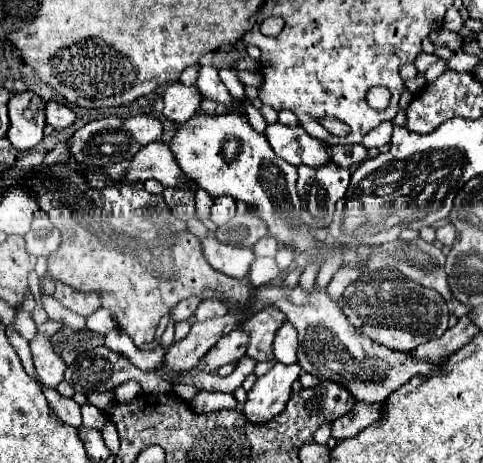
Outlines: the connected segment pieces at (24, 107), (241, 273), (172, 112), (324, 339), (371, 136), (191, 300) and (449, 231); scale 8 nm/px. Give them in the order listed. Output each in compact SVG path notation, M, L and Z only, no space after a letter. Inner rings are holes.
M30 91L14 93L8 101L8 113L10 113L10 129L6 137L16 149L24 151L42 143L42 131L46 125L44 105L36 93Z
M204 237L202 239L202 249L204 249L204 255L208 259L208 263L218 269L220 273L224 275L230 275L230 277L246 277L256 255L252 249L248 247L230 247L230 245L224 245L220 241L216 241L216 237Z
M174 83L164 91L164 111L162 115L178 125L186 123L200 107L200 91L196 87L186 87L182 83Z
M260 287L250 311L262 309L264 305L276 305L288 321L298 329L298 363L304 371L316 375L318 379L332 379L344 385L358 401L374 405L384 401L392 391L402 387L414 375L428 375L436 369L436 363L424 361L424 365L412 365L408 361L410 353L392 353L374 341L368 341L342 313L340 305L334 303L328 293L312 293L282 287Z
M392 121L380 123L376 129L372 129L372 133L368 133L368 137L364 137L362 145L364 145L366 149L388 145L388 141L390 141L390 137L392 137L392 129L394 129L394 123L392 123Z
M188 297L186 301L180 301L180 305L176 305L172 311L170 311L170 321L172 323L180 323L180 321L186 321L194 309L198 307L200 299L198 297Z
M446 223L446 225L442 225L440 229L436 229L436 237L446 245L446 247L452 247L452 243L454 243L454 237L456 237L456 231L454 231L454 225L450 225L450 223Z

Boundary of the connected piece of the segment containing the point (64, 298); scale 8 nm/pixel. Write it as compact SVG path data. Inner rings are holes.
M58 283L56 285L56 299L70 311L82 315L82 317L88 317L92 315L98 307L100 307L100 299L96 293L80 293L64 283Z

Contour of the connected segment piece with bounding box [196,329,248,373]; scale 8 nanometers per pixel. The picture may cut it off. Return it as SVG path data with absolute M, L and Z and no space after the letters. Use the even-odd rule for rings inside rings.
M236 329L232 333L228 333L226 337L222 337L196 365L198 371L204 373L214 373L220 367L228 365L228 363L236 363L240 357L244 357L246 353L246 345L248 345L248 335L242 329Z

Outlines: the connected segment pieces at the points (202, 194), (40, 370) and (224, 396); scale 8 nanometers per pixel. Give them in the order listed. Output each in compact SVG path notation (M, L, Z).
M198 189L196 191L196 217L198 219L206 219L208 213L210 213L212 203L214 203L212 195L208 191L204 191L204 189Z
M48 321L48 323L38 327L38 335L30 341L36 375L38 375L38 379L42 381L44 387L52 387L52 389L56 389L56 385L64 379L64 371L66 371L64 361L52 349L52 343L50 343L50 337L58 329L60 329L58 323Z
M200 391L192 401L190 407L196 413L214 413L222 409L236 409L238 401L230 393L204 393Z

